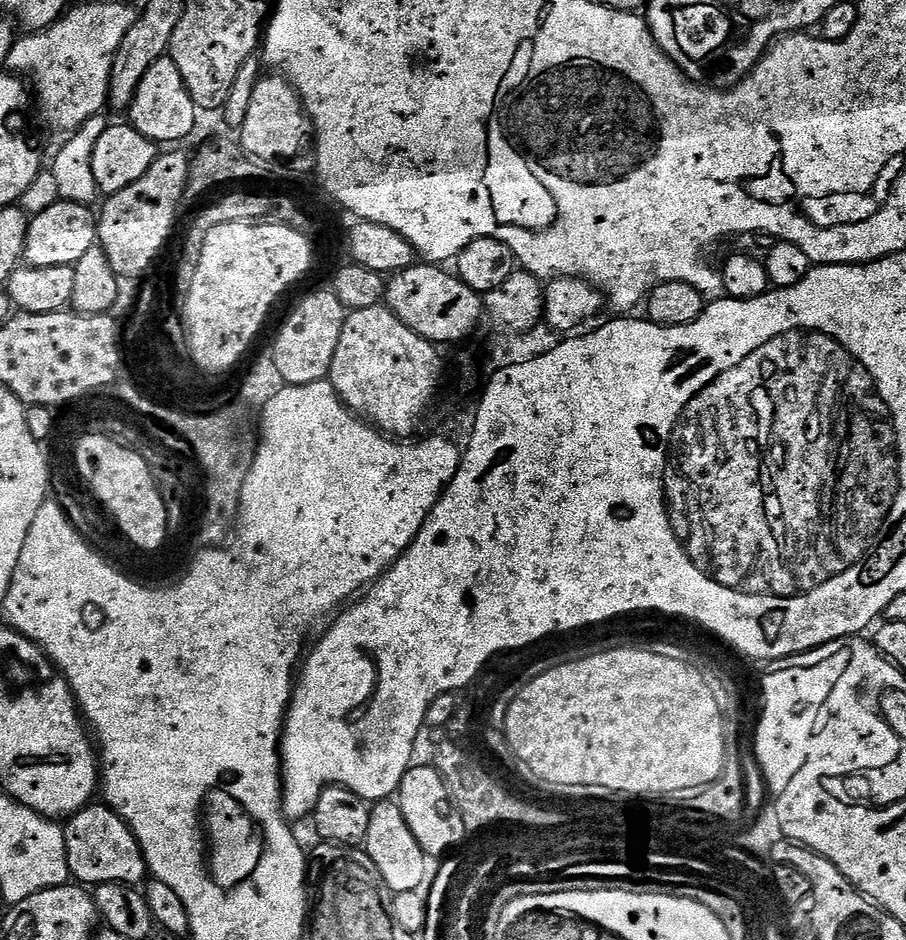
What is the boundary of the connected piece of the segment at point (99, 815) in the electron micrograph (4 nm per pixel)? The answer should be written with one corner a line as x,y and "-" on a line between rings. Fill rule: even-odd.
103,802
89,804
80,812
67,817
63,829
68,870
81,885
140,886
145,883
146,877
149,875
148,864
140,852
138,842
125,820
118,813
112,811
107,804

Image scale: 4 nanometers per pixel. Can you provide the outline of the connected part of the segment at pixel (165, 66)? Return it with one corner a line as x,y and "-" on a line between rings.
165,54
161,60
154,62
154,66
150,66
150,70
146,70
142,82
138,82
130,115
130,123
138,130
138,134
154,141
157,146
179,145
176,144
179,140
186,139
195,130
198,109
194,98
190,98
190,90
186,90
186,82
182,82
182,74
178,74
178,66
174,66
171,56

